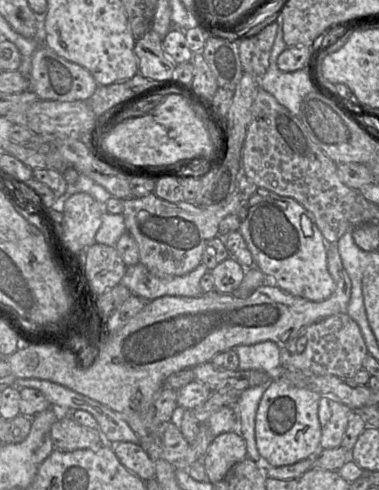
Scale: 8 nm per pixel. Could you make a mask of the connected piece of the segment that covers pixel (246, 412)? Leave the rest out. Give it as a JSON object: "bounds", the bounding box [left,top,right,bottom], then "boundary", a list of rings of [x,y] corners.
{"bounds":[207,385,268,464],"boundary":[[[260,385],[242,391],[233,406],[222,407],[207,420],[214,436],[225,432],[237,432],[246,443],[247,457],[263,464],[255,439],[255,417],[258,404],[268,385]]]}

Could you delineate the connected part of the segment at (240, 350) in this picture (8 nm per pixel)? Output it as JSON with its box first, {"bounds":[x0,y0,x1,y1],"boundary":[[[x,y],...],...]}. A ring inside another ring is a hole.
{"bounds":[233,341,280,371],"boundary":[[[272,341],[233,348],[239,358],[240,370],[277,371],[280,368],[280,348]]]}

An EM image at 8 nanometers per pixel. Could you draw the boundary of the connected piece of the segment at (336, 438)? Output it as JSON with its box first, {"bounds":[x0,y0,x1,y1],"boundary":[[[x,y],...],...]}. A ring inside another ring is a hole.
{"bounds":[318,397,354,449],"boundary":[[[328,397],[319,400],[318,418],[321,426],[321,449],[338,448],[354,410]]]}

